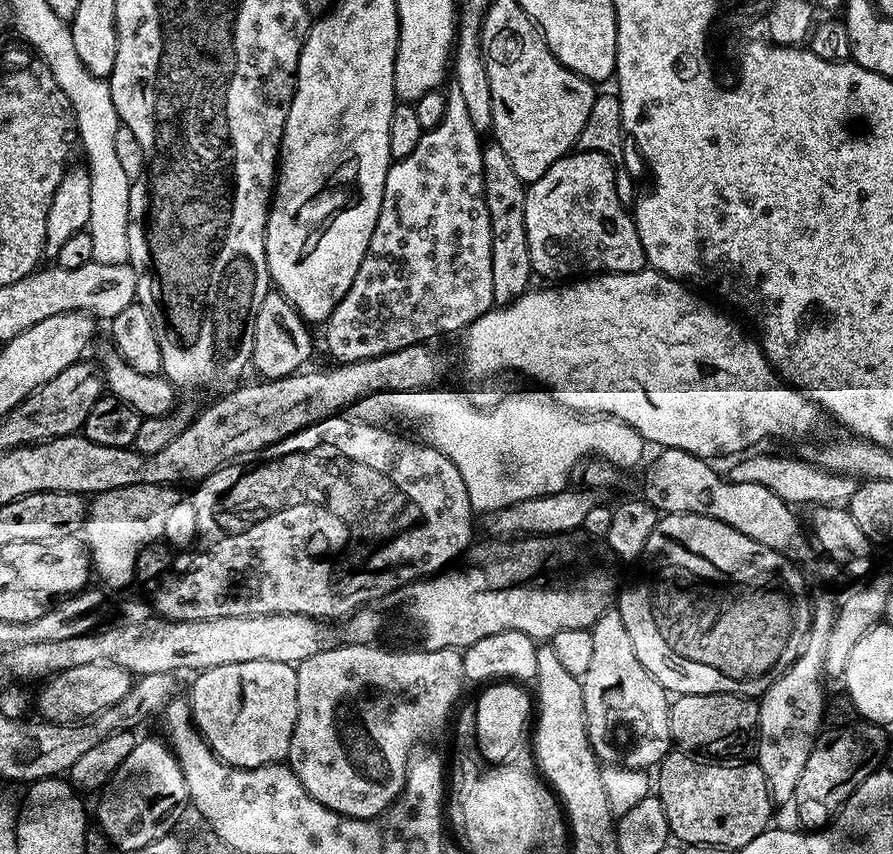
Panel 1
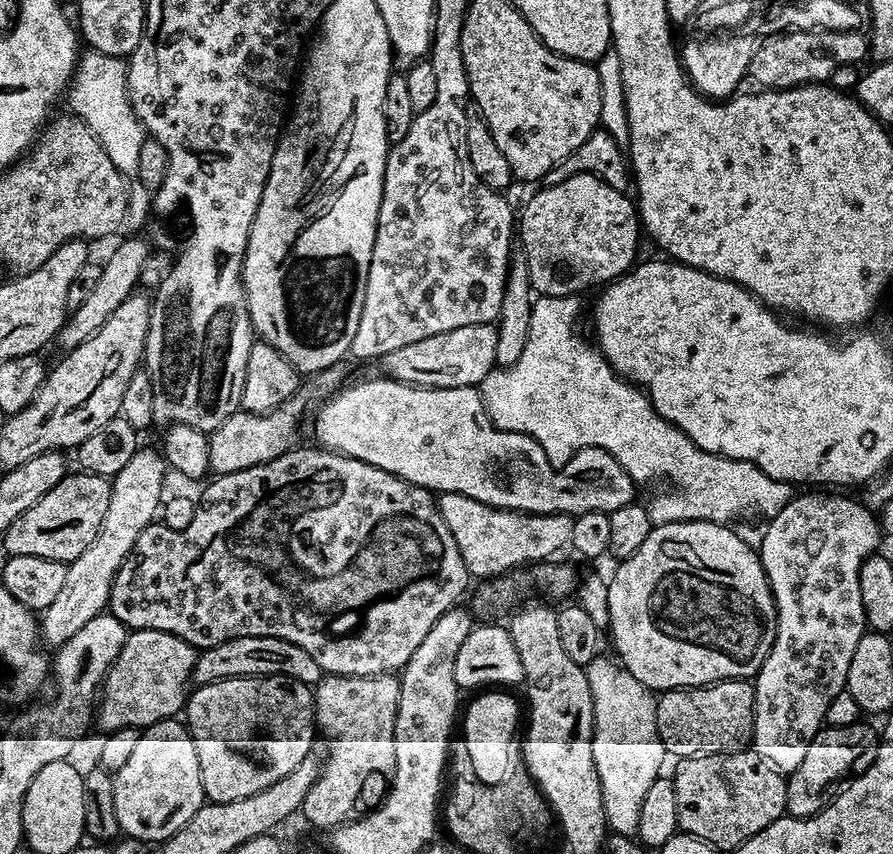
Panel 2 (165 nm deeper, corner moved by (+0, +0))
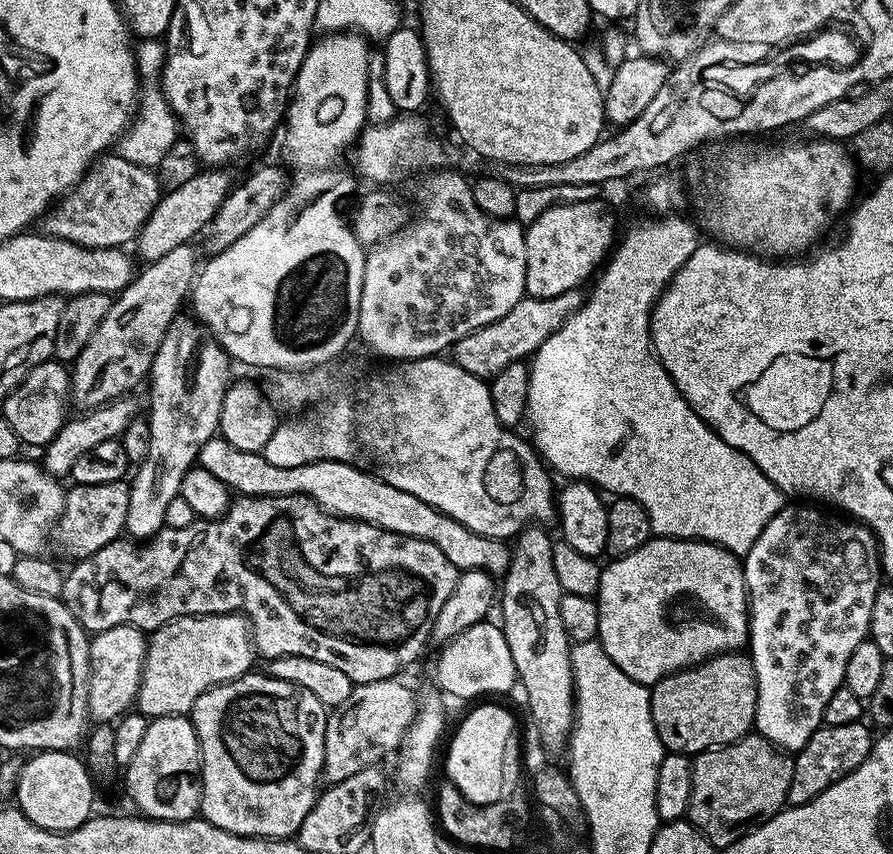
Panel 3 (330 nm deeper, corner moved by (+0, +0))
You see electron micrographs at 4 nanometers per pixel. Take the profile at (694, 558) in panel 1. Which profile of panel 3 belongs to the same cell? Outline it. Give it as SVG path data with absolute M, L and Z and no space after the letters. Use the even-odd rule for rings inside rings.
M649 538L638 550L625 556L609 559L603 565L600 573L600 591L598 603L600 605L600 645L610 654L619 668L630 678L634 678L642 685L651 686L660 681L663 676L678 672L682 668L691 668L700 664L711 656L721 656L723 652L734 652L743 649L748 644L748 587L744 584L744 565L741 557L735 556L717 544L707 544L705 540L670 540L667 538Z

